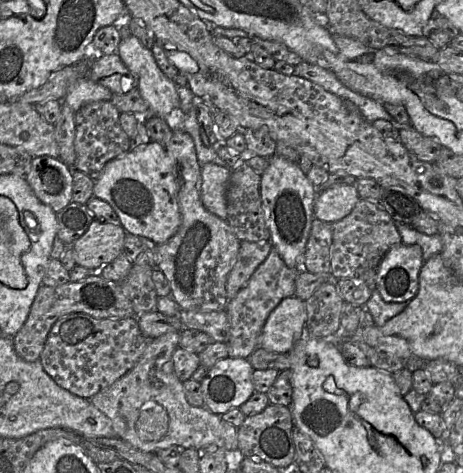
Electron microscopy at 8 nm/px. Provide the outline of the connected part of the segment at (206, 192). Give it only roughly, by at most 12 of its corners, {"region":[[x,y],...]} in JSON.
{"region":[[213,163],[201,167],[201,200],[227,218],[231,169]]}

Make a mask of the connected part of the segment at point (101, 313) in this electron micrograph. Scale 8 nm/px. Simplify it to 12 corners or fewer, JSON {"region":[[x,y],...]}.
{"region":[[89,275],[41,285],[12,337],[26,362],[40,359],[54,323],[72,313],[136,318],[120,284]]}

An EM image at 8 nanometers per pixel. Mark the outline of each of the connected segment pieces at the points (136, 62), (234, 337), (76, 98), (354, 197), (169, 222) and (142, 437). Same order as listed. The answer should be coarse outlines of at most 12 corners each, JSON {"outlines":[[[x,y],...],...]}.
{"outlines":[[[133,35],[118,56],[150,112],[166,119],[180,108],[177,85]],[[275,247],[228,301],[228,357],[247,359],[299,270]],[[79,78],[68,89],[62,104],[77,112],[97,101],[110,101],[113,93]],[[353,184],[318,192],[314,217],[328,223],[346,217],[360,200]],[[153,140],[108,162],[93,194],[157,245],[181,225],[173,163]],[[178,331],[89,400],[143,452],[237,450],[237,427],[187,402]]]}

